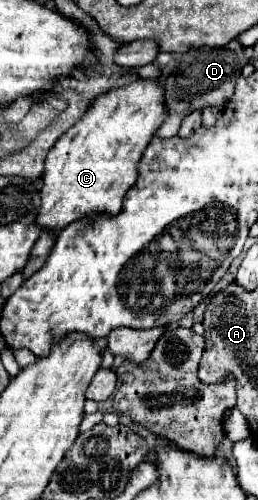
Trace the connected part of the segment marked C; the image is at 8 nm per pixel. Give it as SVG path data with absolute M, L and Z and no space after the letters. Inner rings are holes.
M136 79L130 85L100 95L92 103L92 107L84 113L84 117L74 127L70 127L46 155L42 173L44 185L40 189L42 203L38 211L38 227L58 233L62 227L68 227L70 223L80 219L94 219L96 215L102 213L116 215L122 207L126 191L138 179L138 161L164 119L166 119L164 87L156 79Z

